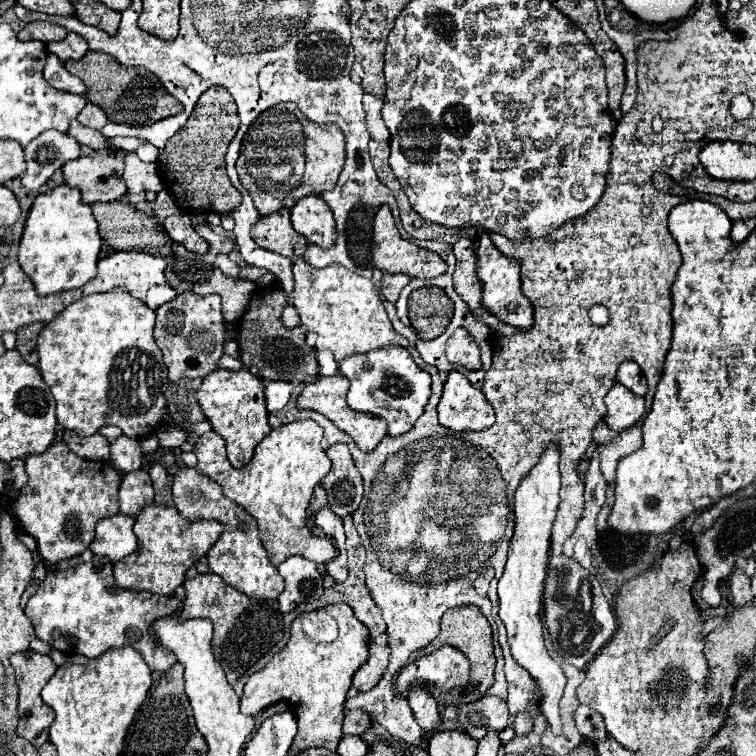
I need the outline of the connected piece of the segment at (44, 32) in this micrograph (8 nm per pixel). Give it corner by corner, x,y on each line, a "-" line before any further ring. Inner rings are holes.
36,21
36,23
26,25
26,27
18,33
18,39
20,39
20,41
38,39
38,41
42,41
42,43
50,43
50,41
62,41
66,35
68,35
68,31
64,31
64,27
60,27
60,25

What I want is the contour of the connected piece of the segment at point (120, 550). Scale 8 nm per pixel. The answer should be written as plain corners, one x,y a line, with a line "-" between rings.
116,513
114,517
104,517
96,525
96,537
90,543
90,551
98,557
106,557
116,563
136,549
136,535
132,531
134,517

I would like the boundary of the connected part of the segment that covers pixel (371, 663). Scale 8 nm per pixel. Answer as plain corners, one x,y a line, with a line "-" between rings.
372,643
366,665
362,665
352,677
352,687
356,691
370,691
378,683
378,679
384,675
388,667
388,659
390,659
390,649
386,645

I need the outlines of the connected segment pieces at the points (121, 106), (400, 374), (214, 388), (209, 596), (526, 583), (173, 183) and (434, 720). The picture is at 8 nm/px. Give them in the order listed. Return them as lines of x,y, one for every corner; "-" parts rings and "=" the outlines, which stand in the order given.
88,51
80,61
68,61
64,65
66,65
68,73
72,73
84,81
84,85
88,87
86,99
96,103
98,107
102,107
108,113
110,121
140,127
140,125
152,125
152,123
156,123
164,117
176,115
184,109
182,103
178,99
174,99
148,69
124,67
106,53
=
384,347
368,355
352,355
340,363
340,373
350,379
348,405
352,411
386,419
392,437
410,431
430,399
430,375
418,369
404,347
=
216,369
204,377
200,389
196,391
196,397
212,429
226,441
226,451
232,467
248,465
256,445
272,431
272,427
268,425
264,383
258,377
254,377
248,369
=
216,573
194,575
192,579
184,581
184,587
186,599
182,607
182,619
204,617
214,623
212,649
228,677
228,683
234,683
240,675
244,675
260,657
264,657
282,639
284,623
276,599
250,599
236,587
224,583
222,577
218,577
=
552,443
546,453
540,457
536,467
522,479
516,497
514,497
514,515
516,529
510,541
508,561
504,575
498,581
498,597
500,597
500,619
508,631
508,643
514,659
536,679
540,687
540,709
550,723
554,735
562,733
562,721
558,715
558,701
562,697
566,675
562,667
548,655
544,647
544,625
540,617
542,609
542,593
544,579
550,557
550,529
556,517
556,509
560,503
560,471
558,471
558,447
=
210,87
204,91
186,121
186,125
166,141
162,155
158,157
158,175
164,189
174,197
176,205
188,213
232,213
240,203
240,191
230,183
226,173
226,149
240,127
236,103
224,87
=
412,687
408,693
408,703
414,711
418,725
426,733
434,733
440,725
440,713
438,713
438,703
430,695
430,691
424,687

